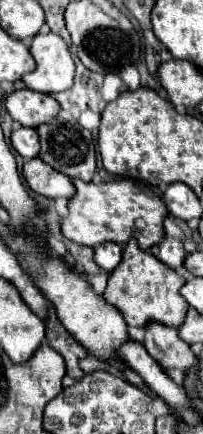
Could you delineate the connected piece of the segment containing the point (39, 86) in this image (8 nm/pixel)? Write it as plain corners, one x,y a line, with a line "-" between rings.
36,34
30,46
30,54
36,60
36,70
28,76
22,76
30,90
54,94
72,86
74,62
66,42
58,34

